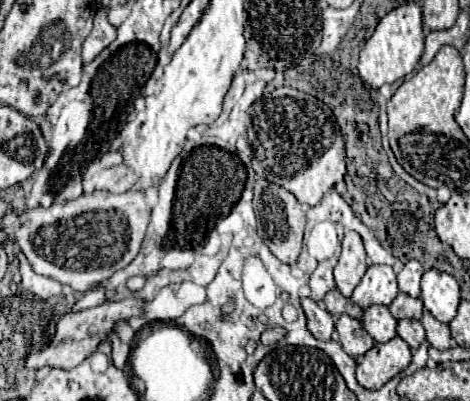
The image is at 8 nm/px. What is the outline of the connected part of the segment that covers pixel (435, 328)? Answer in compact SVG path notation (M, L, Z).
M425 311L423 319L421 319L425 331L427 331L427 341L429 345L433 345L435 349L443 351L443 349L449 349L451 347L451 333L449 333L449 325L437 321L431 313Z

